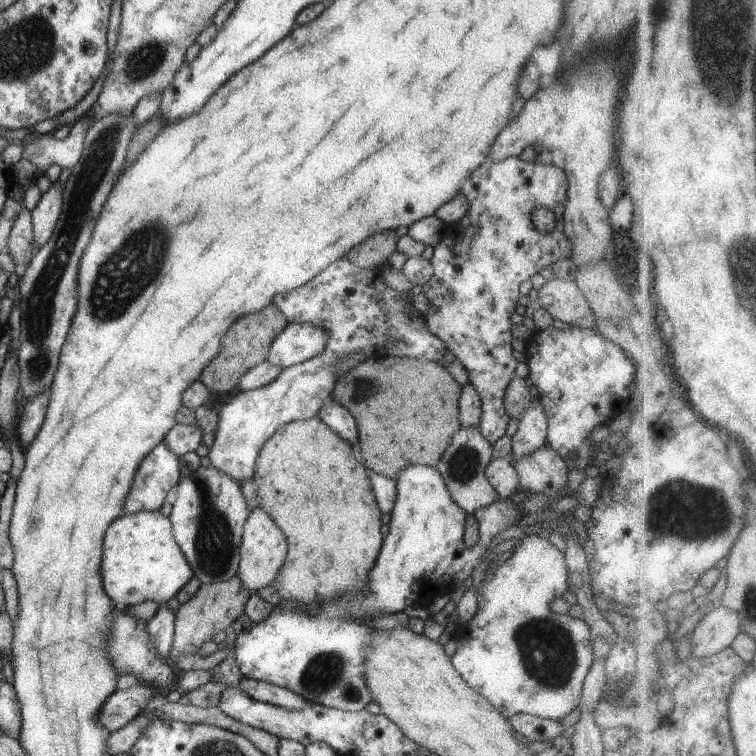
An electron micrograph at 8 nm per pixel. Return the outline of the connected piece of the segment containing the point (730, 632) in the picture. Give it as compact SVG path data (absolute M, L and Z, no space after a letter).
M724 604L710 611L694 632L693 652L698 657L715 656L727 650L743 632L742 616Z

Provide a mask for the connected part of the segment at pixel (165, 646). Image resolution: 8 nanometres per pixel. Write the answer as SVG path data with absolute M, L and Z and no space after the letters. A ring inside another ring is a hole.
M167 603L160 605L155 616L147 622L146 629L151 644L155 645L156 655L168 659L172 651L175 634L176 613L172 613Z

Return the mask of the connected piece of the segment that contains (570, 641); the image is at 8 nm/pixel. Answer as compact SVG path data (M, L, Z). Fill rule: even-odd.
M526 535L520 540L520 544L512 548L514 554L496 570L492 578L481 582L479 587L476 588L478 596L478 610L476 610L476 615L470 618L470 621L466 625L461 626L460 635L458 636L457 652L450 657L454 669L462 676L462 679L468 686L475 689L481 696L484 696L484 699L506 719L510 719L512 716L521 713L523 715L533 715L554 721L564 719L580 705L582 688L595 658L593 656L593 643L591 642L591 631L588 624L584 620L572 618L568 613L555 614L550 610L550 603L553 600L564 597L564 594L569 590L569 583L567 580L568 568L565 554L550 544L548 540L548 537L541 538L537 535Z

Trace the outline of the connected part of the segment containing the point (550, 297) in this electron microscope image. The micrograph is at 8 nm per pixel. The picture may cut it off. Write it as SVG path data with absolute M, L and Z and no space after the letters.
M550 279L538 291L537 302L553 319L567 326L596 329L595 315L574 281Z

